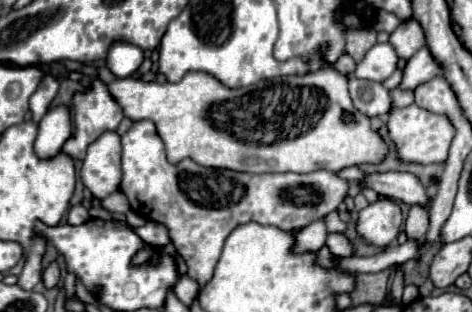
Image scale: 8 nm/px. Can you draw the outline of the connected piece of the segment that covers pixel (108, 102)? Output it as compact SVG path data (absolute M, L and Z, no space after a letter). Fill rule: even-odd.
M94 78L90 82L88 88L84 88L82 92L76 92L72 96L72 108L74 108L74 132L70 136L70 140L66 140L66 144L62 146L62 150L72 156L74 160L84 160L86 156L86 148L104 132L108 130L116 130L120 120L124 118L124 112L120 108L120 104L114 100L114 96L110 96L110 90L106 88L106 84L100 78Z

